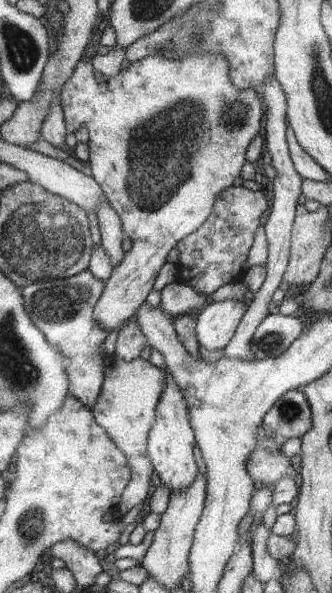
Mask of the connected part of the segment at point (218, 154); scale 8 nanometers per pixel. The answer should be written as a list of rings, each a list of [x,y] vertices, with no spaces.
[[[211,53],[187,54],[162,54],[151,55],[145,59],[130,64],[127,70],[122,70],[116,77],[107,77],[105,82],[97,81],[93,75],[94,65],[85,59],[74,69],[73,76],[63,84],[60,91],[60,100],[64,116],[66,117],[66,130],[69,133],[85,125],[89,131],[90,156],[89,163],[92,169],[92,178],[98,183],[103,191],[103,195],[109,200],[113,209],[120,215],[122,221],[122,232],[132,241],[132,246],[123,259],[112,269],[111,277],[106,281],[106,288],[103,290],[101,299],[97,302],[94,311],[94,320],[102,325],[107,331],[112,331],[122,325],[130,317],[136,315],[143,303],[146,303],[147,296],[150,295],[155,285],[155,279],[161,271],[161,267],[167,263],[167,256],[171,249],[175,248],[183,239],[195,233],[202,224],[209,219],[211,212],[214,211],[215,202],[227,187],[232,187],[239,175],[240,169],[245,165],[245,153],[247,153],[250,143],[258,136],[261,131],[261,121],[265,117],[263,103],[260,99],[260,92],[253,88],[246,90],[239,89],[230,78],[230,63],[221,55],[211,55]]]

